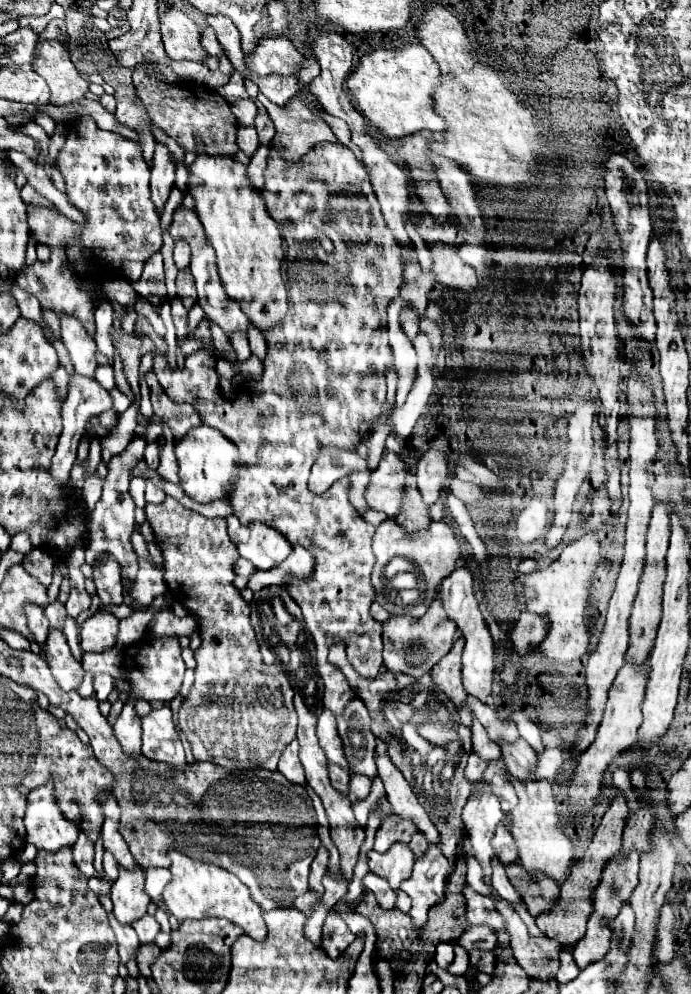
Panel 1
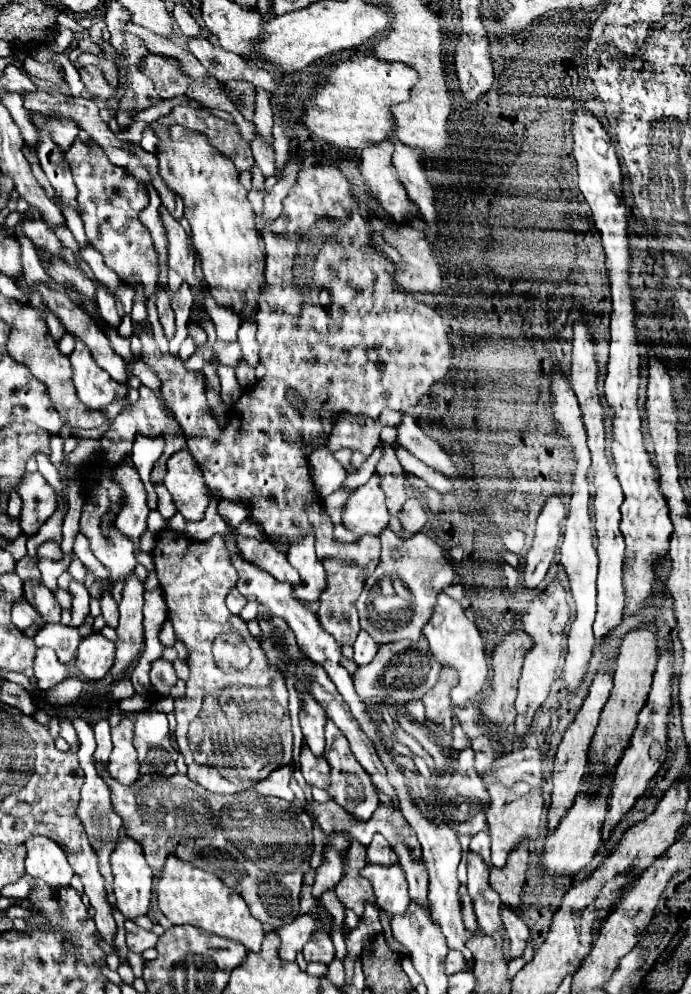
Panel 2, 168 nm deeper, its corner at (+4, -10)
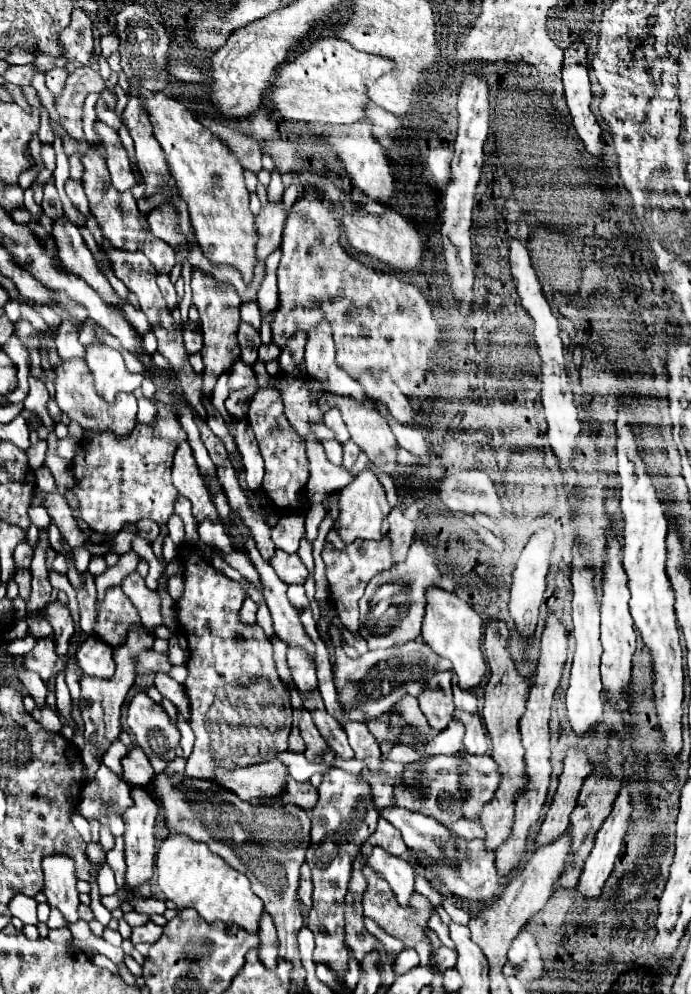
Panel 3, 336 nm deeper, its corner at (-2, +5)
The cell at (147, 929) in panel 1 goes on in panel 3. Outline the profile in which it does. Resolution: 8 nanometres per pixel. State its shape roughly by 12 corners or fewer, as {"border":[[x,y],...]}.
{"border":[[153,921],[133,927],[131,943],[155,943],[163,929]]}

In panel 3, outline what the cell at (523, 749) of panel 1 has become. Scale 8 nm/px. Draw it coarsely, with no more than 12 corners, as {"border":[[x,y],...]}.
{"border":[[455,711],[465,725],[463,747],[471,755],[489,751],[489,737],[477,715]]}

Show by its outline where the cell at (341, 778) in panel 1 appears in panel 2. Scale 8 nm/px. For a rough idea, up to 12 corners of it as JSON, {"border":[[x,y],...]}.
{"border":[[301,750],[301,772],[309,786],[327,790],[331,768],[325,758]]}

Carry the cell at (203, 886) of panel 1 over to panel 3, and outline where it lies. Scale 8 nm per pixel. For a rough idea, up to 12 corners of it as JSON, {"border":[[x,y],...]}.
{"border":[[171,833],[157,883],[205,921],[257,933],[263,901],[205,843]]}

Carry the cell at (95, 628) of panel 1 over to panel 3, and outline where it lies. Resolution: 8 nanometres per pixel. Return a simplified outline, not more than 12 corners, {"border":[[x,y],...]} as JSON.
{"border":[[95,635],[77,649],[85,675],[111,679],[113,649]]}

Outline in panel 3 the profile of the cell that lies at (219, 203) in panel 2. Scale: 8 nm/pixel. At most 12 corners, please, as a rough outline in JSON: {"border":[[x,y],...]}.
{"border":[[139,89],[195,243],[253,279],[255,215],[229,147]]}

